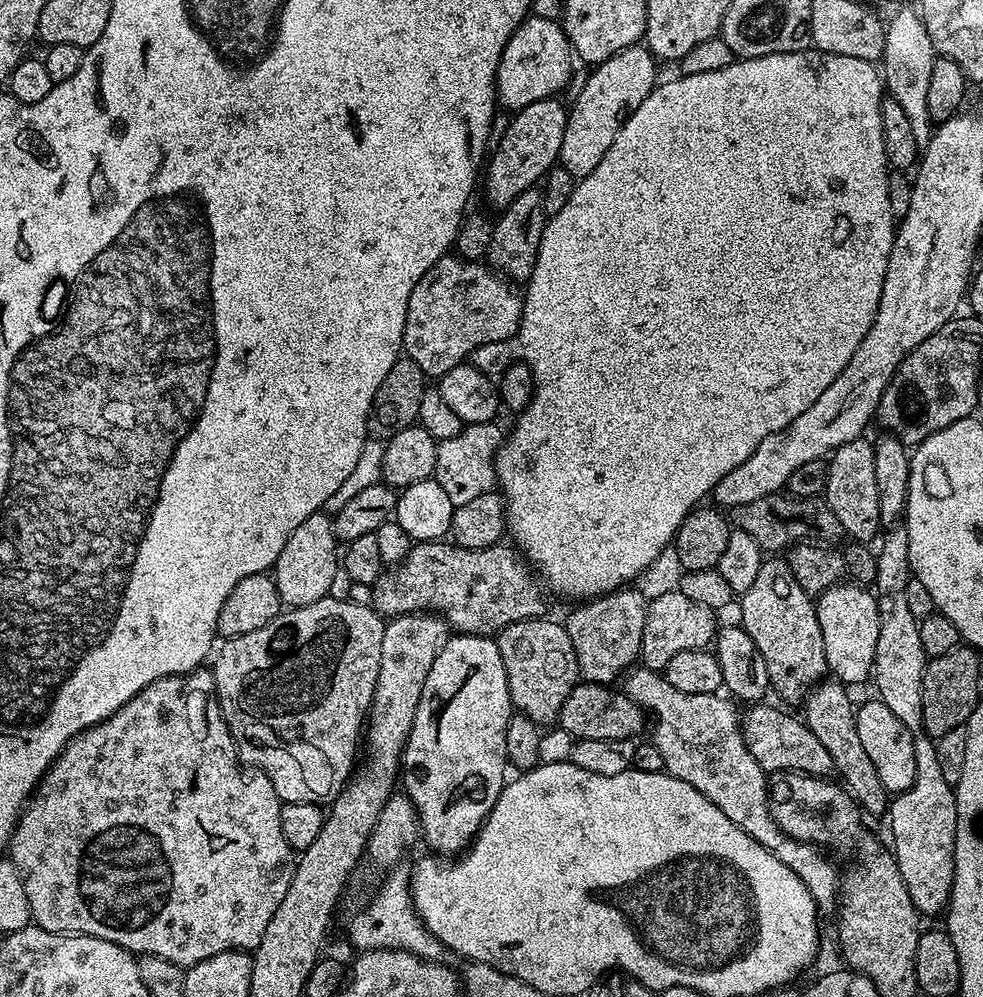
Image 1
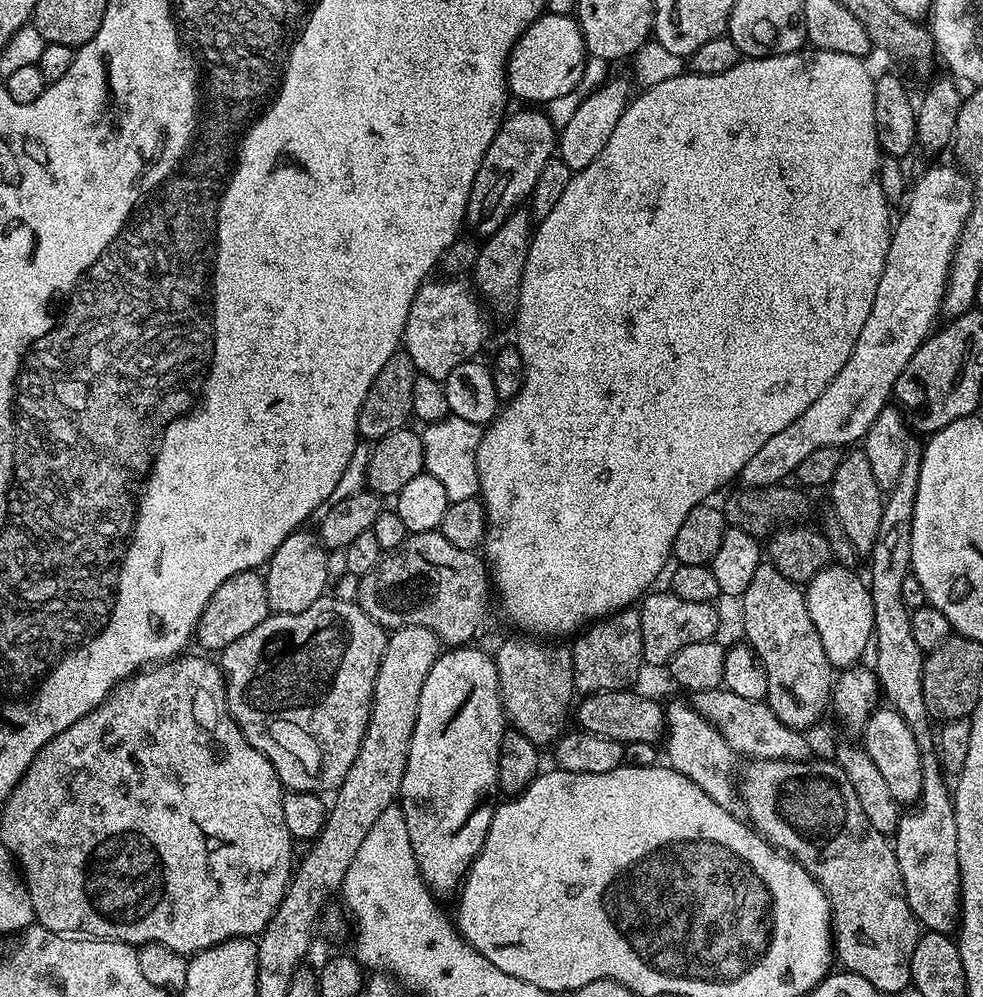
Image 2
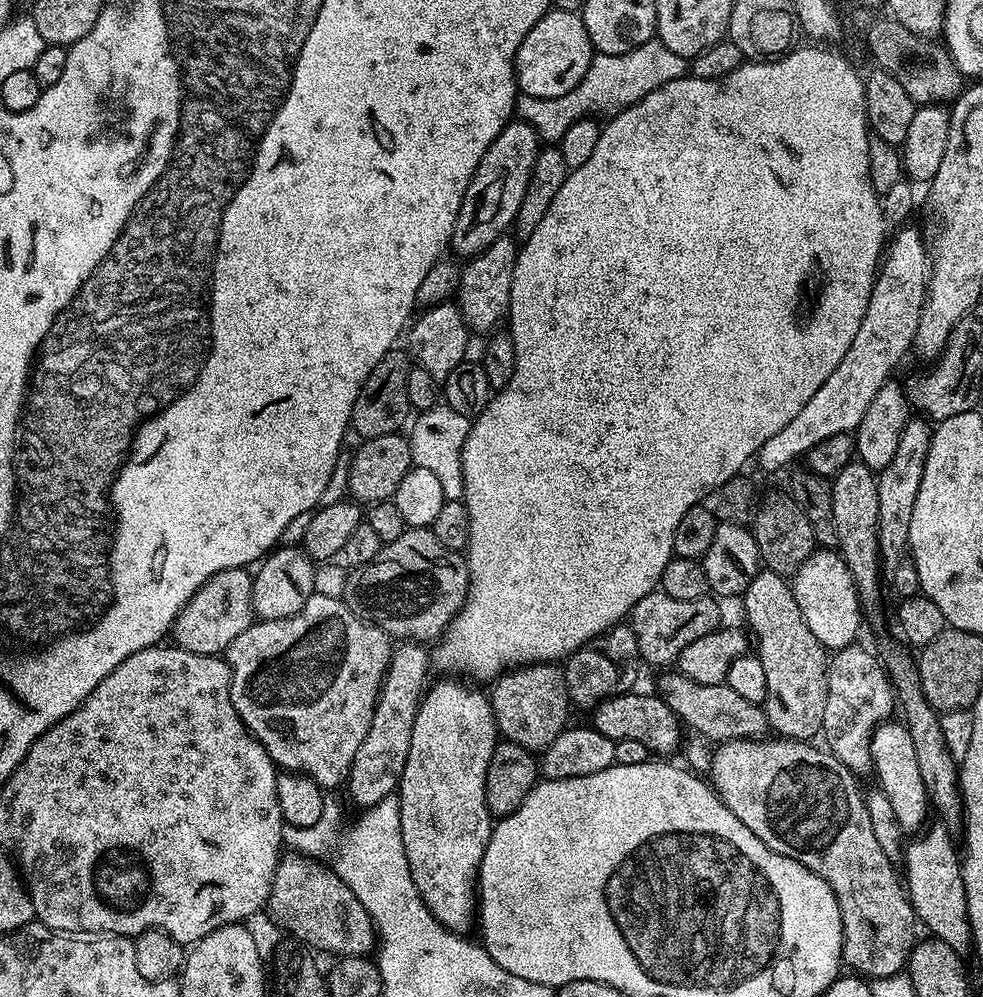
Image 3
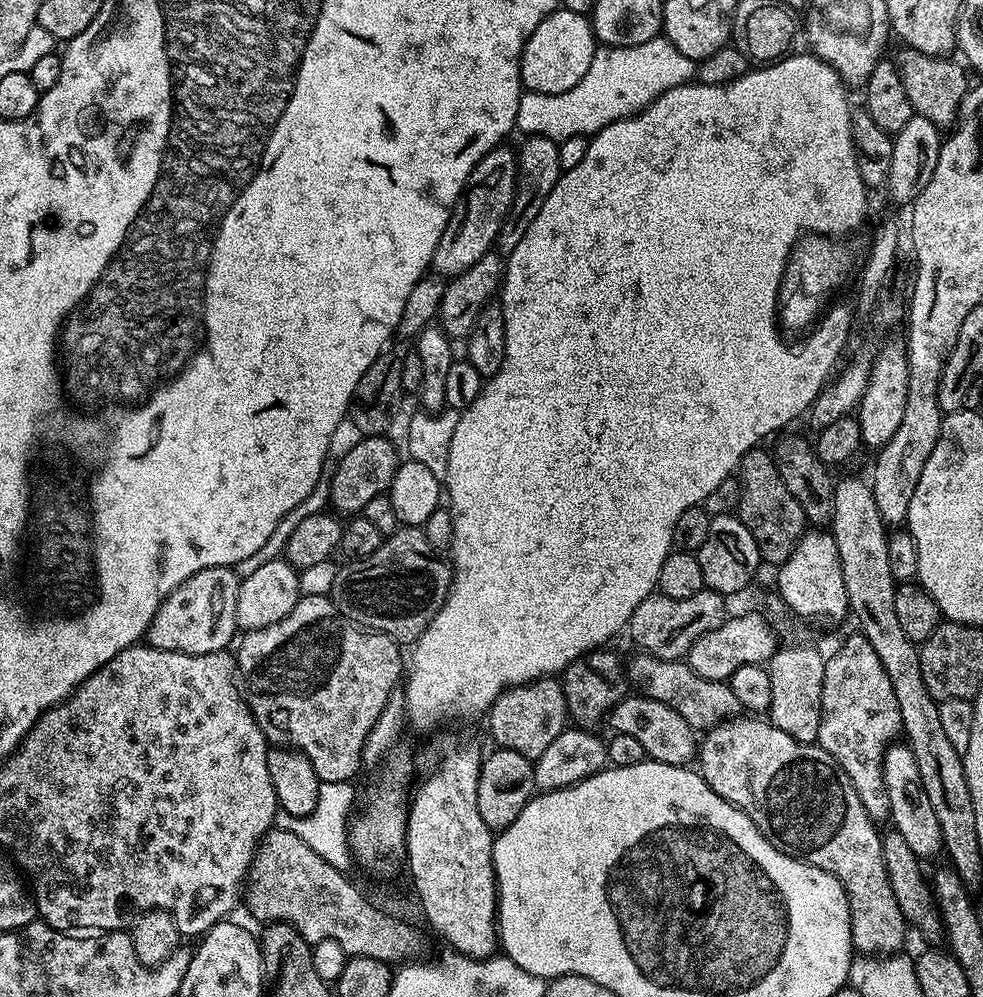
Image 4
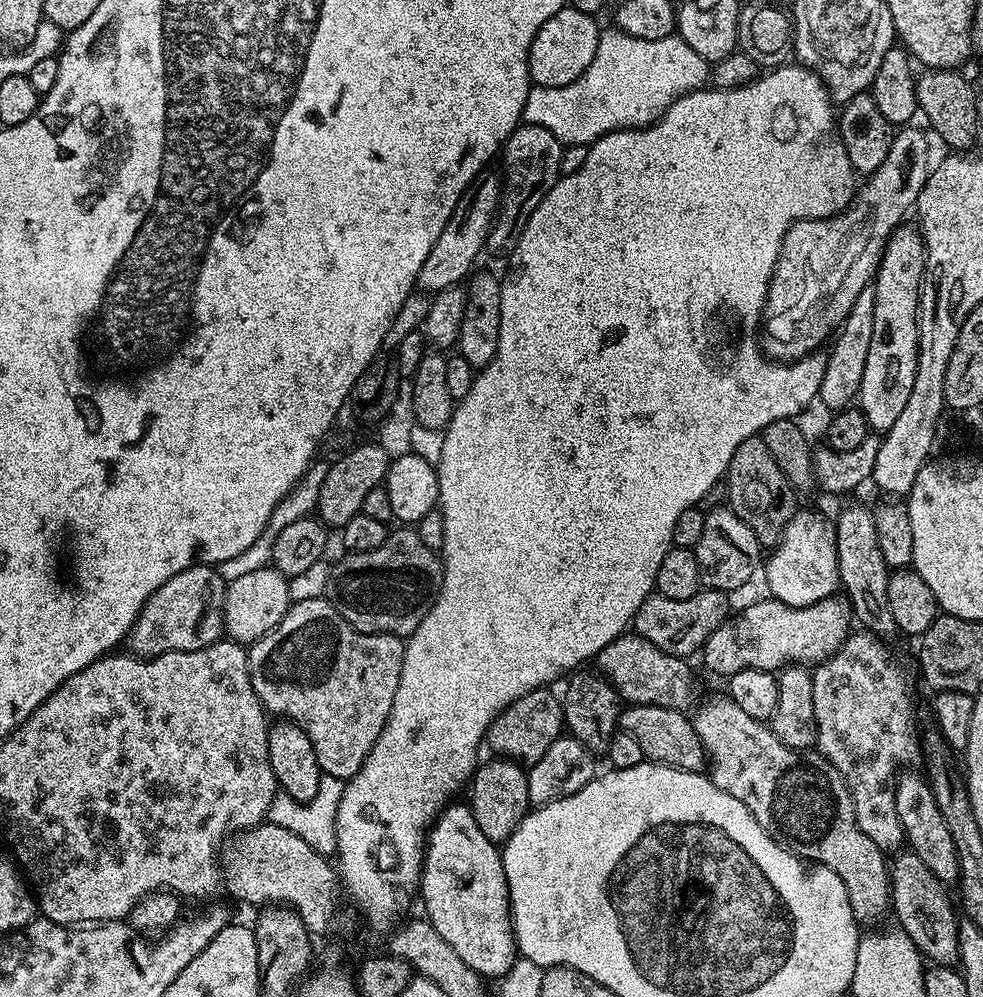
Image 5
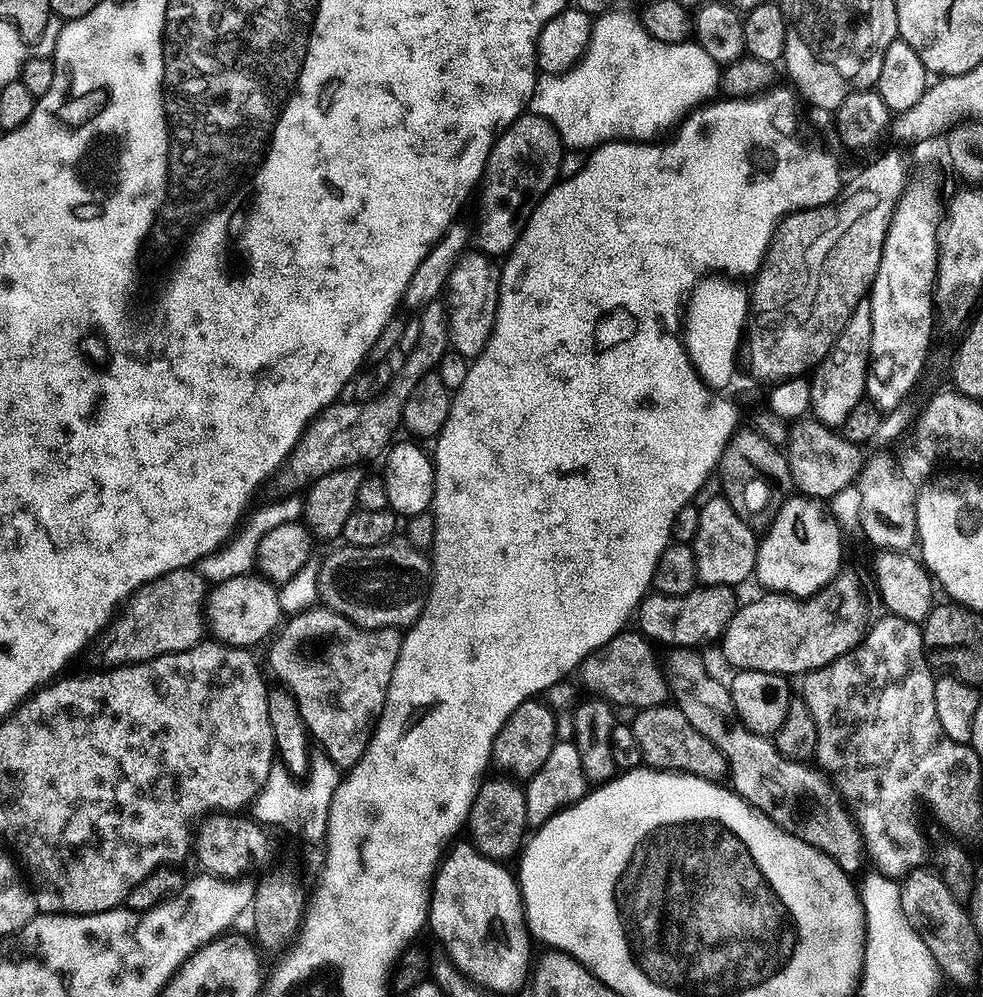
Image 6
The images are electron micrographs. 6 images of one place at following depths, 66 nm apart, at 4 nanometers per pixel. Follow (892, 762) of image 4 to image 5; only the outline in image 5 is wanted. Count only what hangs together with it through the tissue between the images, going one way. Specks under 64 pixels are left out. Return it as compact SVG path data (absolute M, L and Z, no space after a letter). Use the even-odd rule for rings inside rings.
M904 770L896 778L896 797L894 806L898 810L898 822L904 831L907 847L930 869L930 874L945 885L952 886L959 881L958 854L954 850L954 840L950 838L950 830L942 818L942 810L938 810L938 802L934 802L932 787L919 771Z

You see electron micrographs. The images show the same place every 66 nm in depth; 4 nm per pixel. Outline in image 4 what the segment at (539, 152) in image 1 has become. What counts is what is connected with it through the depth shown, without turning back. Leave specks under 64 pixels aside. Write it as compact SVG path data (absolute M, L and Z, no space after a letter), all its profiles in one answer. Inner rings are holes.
M504 146L483 156L476 164L465 184L463 193L456 201L456 207L452 209L452 217L438 242L438 250L434 250L432 268L441 277L451 278L470 270L478 258L493 251L500 235L500 227L508 219L513 207L512 199L518 192L518 180L516 184L516 156L507 152Z

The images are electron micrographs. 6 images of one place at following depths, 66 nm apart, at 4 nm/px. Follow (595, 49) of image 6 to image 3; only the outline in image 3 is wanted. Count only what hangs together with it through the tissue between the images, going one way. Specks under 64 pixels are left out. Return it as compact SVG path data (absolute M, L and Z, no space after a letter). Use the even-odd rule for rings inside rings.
M653 38L626 54L593 55L591 66L578 82L578 86L574 86L574 90L549 100L521 95L516 101L515 111L519 119L525 120L540 135L541 141L559 142L574 122L596 114L592 112L611 113L613 110L623 110L629 104L637 104L655 88L661 88L663 84L669 84L672 80L681 79L685 72L685 57L674 54L674 50L660 43L659 39Z

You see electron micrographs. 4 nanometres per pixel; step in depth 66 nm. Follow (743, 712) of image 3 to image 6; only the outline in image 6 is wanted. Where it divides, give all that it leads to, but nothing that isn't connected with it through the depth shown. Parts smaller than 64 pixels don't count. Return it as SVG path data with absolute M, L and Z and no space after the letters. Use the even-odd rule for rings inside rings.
M625 630L619 632L614 638L610 638L610 642L606 642L606 646L602 646L596 652L591 652L580 665L578 672L579 675L584 675L585 682L597 691L595 693L599 697L607 700L613 706L621 704L624 708L632 708L631 710L657 708L659 704L669 703L670 681L666 675L665 665L662 663L661 657L660 660L656 657L655 650L657 651L653 641L649 640L647 636L636 630Z

